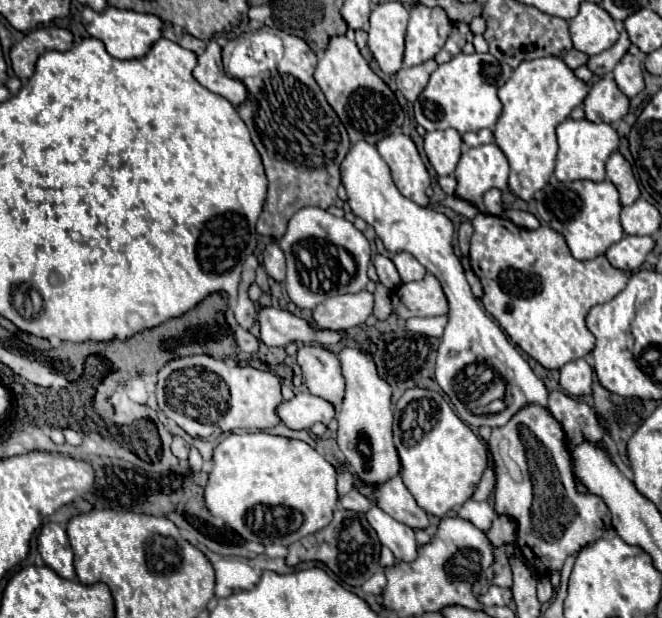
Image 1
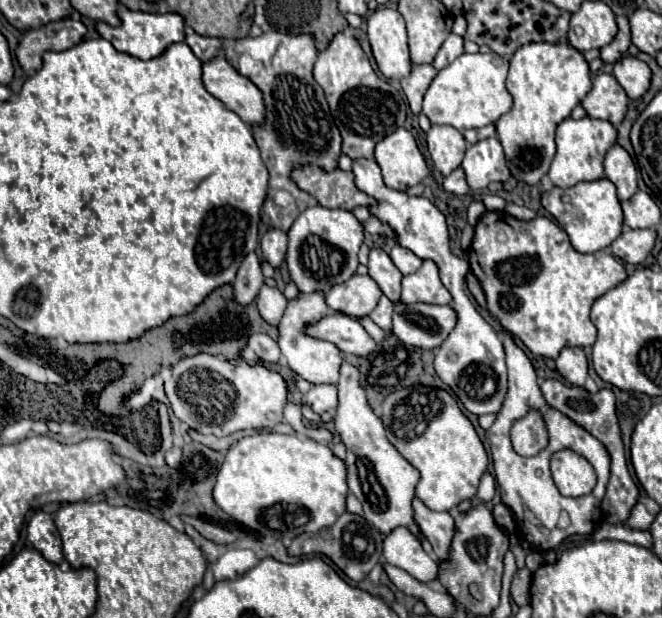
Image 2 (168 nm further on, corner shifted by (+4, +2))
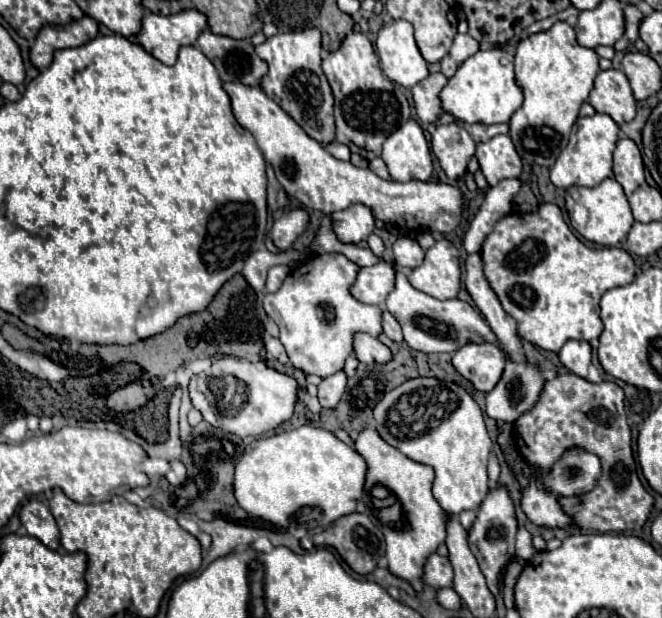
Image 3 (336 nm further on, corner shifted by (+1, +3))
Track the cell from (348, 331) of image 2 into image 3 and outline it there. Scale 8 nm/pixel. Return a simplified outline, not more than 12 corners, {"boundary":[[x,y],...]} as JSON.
{"boundary":[[368,333],[354,337],[360,363],[388,363],[390,349]]}

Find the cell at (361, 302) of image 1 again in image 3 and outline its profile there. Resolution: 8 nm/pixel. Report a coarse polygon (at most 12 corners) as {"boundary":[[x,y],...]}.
{"boundary":[[378,261],[360,269],[352,293],[382,305],[394,289],[394,265]]}

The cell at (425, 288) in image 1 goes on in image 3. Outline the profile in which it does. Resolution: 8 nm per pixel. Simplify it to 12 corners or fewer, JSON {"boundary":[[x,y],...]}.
{"boundary":[[448,239],[426,251],[408,275],[418,291],[454,299],[460,255]]}

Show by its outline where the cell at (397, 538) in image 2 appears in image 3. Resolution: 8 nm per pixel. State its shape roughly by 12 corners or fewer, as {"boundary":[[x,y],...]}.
{"boundary":[[430,555],[424,579],[430,587],[452,587],[448,557]]}

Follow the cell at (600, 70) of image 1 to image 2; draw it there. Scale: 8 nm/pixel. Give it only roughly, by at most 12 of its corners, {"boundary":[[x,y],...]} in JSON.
{"boundary":[[617,18],[619,32],[601,48],[601,60],[613,64],[629,44],[627,18]]}

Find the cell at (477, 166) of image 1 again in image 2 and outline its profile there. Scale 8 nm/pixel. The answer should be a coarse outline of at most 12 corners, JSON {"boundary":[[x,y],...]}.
{"boundary":[[497,136],[467,148],[461,168],[471,190],[505,182]]}

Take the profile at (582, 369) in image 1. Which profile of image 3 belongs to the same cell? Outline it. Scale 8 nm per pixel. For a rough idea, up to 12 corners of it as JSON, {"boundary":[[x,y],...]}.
{"boundary":[[570,339],[560,351],[560,363],[588,375],[592,347],[588,341]]}

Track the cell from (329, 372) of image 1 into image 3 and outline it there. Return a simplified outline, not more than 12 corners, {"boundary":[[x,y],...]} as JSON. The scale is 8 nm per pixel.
{"boundary":[[342,253],[296,267],[264,299],[290,363],[328,377],[382,309],[352,297]]}

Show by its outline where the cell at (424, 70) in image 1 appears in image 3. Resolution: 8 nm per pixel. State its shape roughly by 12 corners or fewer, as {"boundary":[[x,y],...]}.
{"boundary":[[430,73],[412,87],[416,113],[424,125],[444,113],[440,91],[448,79]]}

